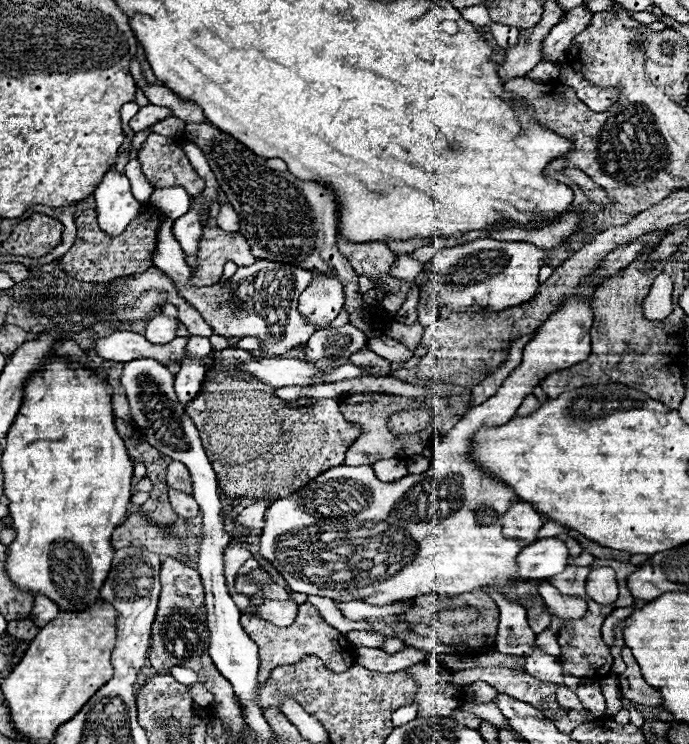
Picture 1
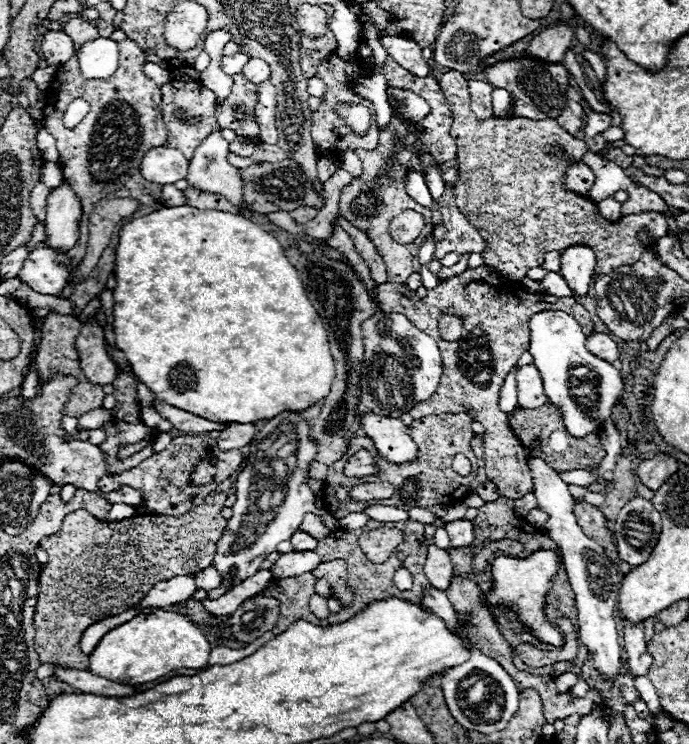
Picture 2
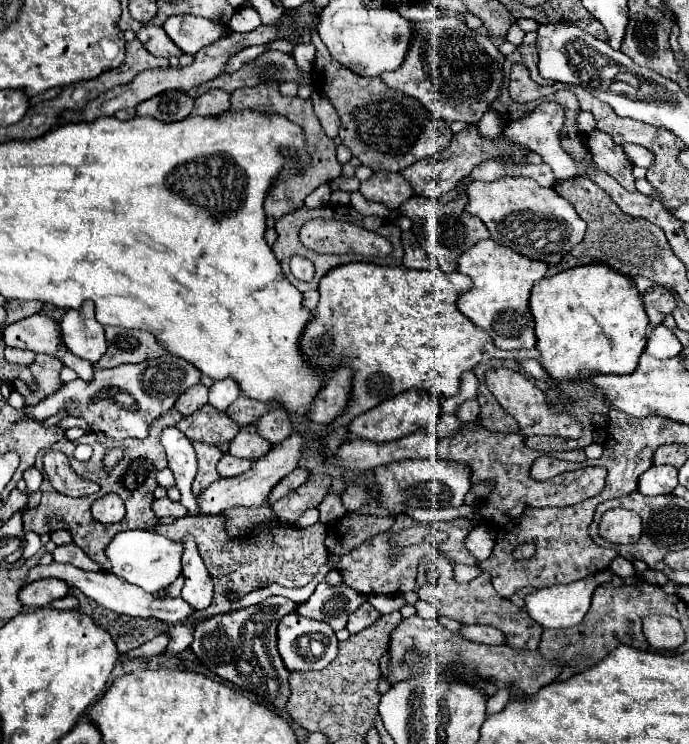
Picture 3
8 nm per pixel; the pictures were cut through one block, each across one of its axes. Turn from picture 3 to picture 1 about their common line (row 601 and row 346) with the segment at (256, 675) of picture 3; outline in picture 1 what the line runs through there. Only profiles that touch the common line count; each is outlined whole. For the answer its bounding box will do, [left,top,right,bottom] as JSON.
[152,218,316,354]

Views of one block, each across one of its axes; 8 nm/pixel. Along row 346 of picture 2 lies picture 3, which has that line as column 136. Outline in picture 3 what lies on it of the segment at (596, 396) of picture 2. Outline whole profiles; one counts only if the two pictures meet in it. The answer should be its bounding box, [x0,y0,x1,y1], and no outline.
[106,530,182,592]

